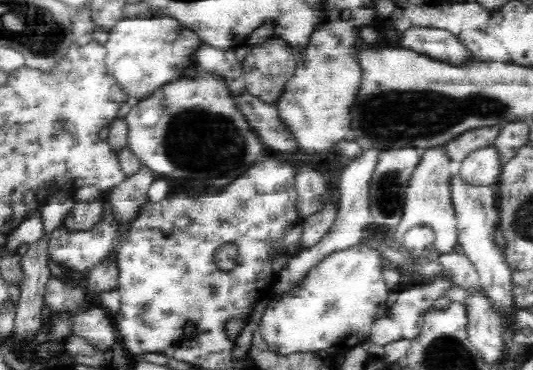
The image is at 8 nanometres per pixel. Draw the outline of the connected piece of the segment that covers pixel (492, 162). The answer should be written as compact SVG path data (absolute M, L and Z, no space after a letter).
M490 146L471 153L462 162L459 175L468 185L497 186L501 171L497 151Z

